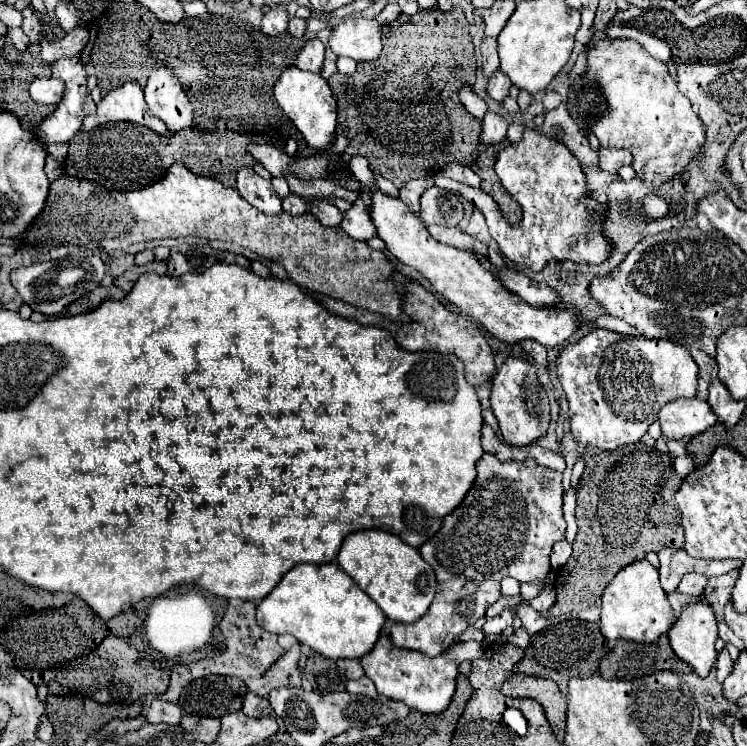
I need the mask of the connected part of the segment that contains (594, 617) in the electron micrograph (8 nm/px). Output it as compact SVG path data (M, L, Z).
M598 600L598 604L594 604L586 610L580 610L572 618L554 620L550 616L550 612L546 616L542 616L540 612L532 610L530 606L522 606L518 616L522 618L522 624L530 634L530 646L526 648L520 664L516 664L516 672L526 674L526 676L550 678L558 684L562 694L568 692L570 678L592 676L598 670L602 656L610 650L606 644L606 638L600 634L600 626L598 626L600 600Z

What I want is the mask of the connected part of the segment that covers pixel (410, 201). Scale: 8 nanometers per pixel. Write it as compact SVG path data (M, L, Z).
M422 176L422 178L416 178L416 180L410 180L408 184L404 184L402 188L400 188L400 200L404 200L416 214L420 214L418 212L418 208L420 208L420 197L422 196L422 192L428 188L428 186L432 186L434 184L434 176Z

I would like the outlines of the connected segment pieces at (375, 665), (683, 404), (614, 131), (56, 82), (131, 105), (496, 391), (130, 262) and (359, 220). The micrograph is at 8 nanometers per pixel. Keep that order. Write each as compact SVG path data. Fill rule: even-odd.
M382 632L378 642L374 644L372 652L362 656L360 662L362 662L362 668L364 668L366 676L376 684L376 690L382 696L386 696L390 700L400 700L408 708L414 708L422 714L440 714L448 708L448 704L454 696L458 666L464 660L478 658L480 652L482 652L480 642L456 642L456 644L452 644L452 648L448 648L440 656L430 658L430 656L420 654L416 650L396 648L390 642L388 634Z
M678 398L660 410L658 420L668 438L692 438L714 426L718 418L706 400Z
M624 38L624 40L598 40L598 42L592 42L590 48L586 46L586 60L588 60L586 76L600 88L600 92L602 92L602 96L604 96L604 100L606 100L606 112L604 112L604 114L600 116L600 120L592 126L592 132L594 132L596 138L600 140L600 146L604 146L604 148L626 148L626 150L630 150L630 154L632 154L632 168L636 170L636 174L638 174L650 188L658 188L660 184L664 184L664 182L668 182L670 178L674 178L676 174L680 174L680 172L684 170L684 166L690 162L690 158L692 158L696 152L702 150L702 144L704 144L704 124L702 124L702 120L694 114L690 100L678 90L676 80L670 76L666 64L660 62L660 60L656 60L656 58L652 58L652 56L648 54L648 50L646 50L642 44L638 44L638 42L634 42L634 40L626 40L626 38Z
M54 76L36 78L30 84L30 96L40 104L58 106L62 100L62 94L64 94L64 82L60 78L54 78Z
M128 82L112 92L108 92L100 102L98 110L92 116L86 116L82 130L90 130L94 126L102 126L106 122L136 122L142 124L156 134L168 134L166 124L160 118L154 118L148 112L148 104L144 100L144 92L136 82Z
M506 358L502 368L492 378L490 402L506 444L520 448L546 436L546 430L550 424L550 402L546 392L542 394L536 368L524 358Z
M124 256L124 258L112 260L112 264L110 264L110 274L112 274L112 276L120 276L122 272L130 270L132 266L134 266L134 256Z
M356 200L348 212L342 214L342 230L350 234L356 240L368 240L376 236L376 230L372 228L372 222L368 220L368 204L360 204Z

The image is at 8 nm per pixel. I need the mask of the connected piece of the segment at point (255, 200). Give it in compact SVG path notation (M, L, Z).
M242 166L236 172L236 190L244 200L248 200L254 208L258 208L264 214L282 212L282 204L274 192L272 182L256 174L252 166Z

